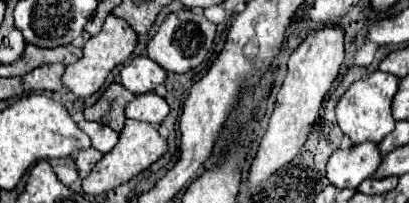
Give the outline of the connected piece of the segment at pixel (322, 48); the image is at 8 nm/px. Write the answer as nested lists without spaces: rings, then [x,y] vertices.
[[[324,27],[316,33],[310,33],[302,41],[302,45],[292,53],[288,61],[288,75],[278,91],[276,109],[270,117],[268,131],[260,141],[258,153],[248,173],[250,187],[258,187],[298,155],[300,147],[308,139],[308,133],[312,131],[314,123],[320,117],[322,101],[328,89],[332,87],[334,79],[338,77],[338,69],[342,61],[344,61],[344,31],[340,27]]]

